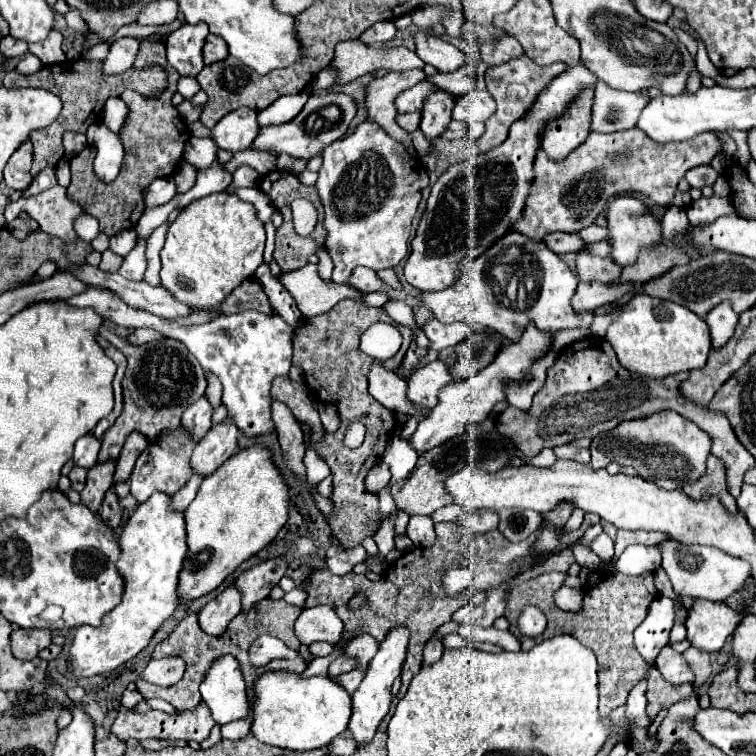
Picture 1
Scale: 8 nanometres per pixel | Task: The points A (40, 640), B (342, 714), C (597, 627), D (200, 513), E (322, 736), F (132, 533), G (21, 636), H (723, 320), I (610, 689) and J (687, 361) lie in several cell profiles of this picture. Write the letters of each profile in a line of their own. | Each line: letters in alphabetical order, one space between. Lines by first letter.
A G
B E
C I
D
F
H
J

